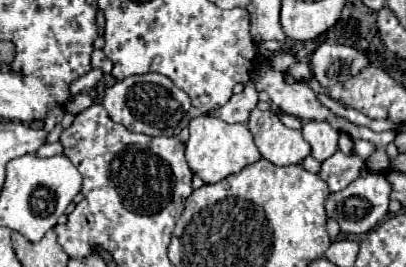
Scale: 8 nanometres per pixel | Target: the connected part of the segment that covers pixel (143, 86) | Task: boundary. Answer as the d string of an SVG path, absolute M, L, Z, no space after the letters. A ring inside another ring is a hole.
M161 74L129 76L115 82L103 92L101 104L115 122L123 124L127 130L149 136L177 136L191 122L189 96Z

